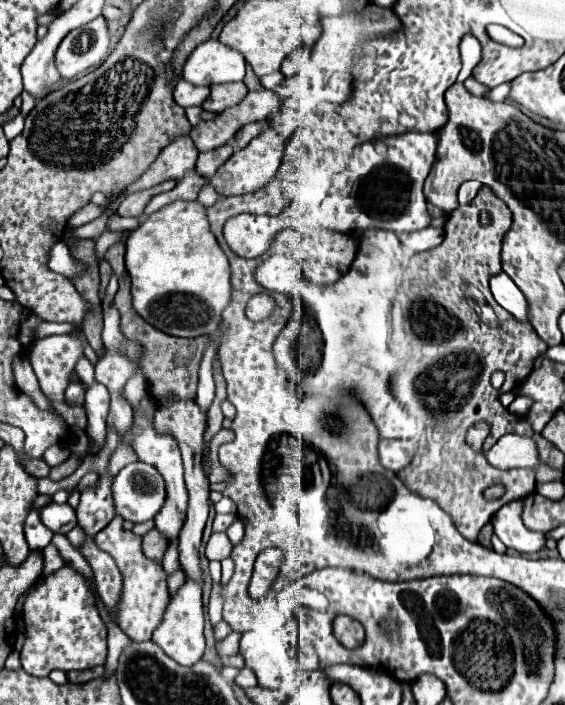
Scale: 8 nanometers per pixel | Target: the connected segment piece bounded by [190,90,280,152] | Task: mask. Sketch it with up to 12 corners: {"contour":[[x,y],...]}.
{"contour":[[272,90],[240,104],[190,130],[200,152],[224,146],[242,126],[278,108]]}

